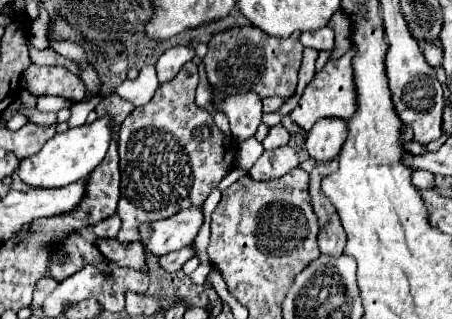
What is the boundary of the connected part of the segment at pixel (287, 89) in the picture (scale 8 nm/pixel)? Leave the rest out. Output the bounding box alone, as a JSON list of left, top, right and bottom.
[204,26,302,98]

